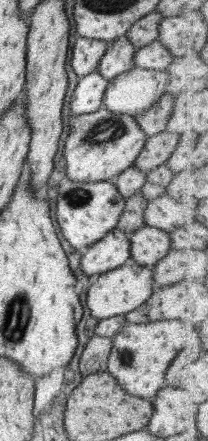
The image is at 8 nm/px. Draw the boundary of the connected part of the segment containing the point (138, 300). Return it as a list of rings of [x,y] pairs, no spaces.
[[[131,259],[121,267],[99,275],[98,280],[88,290],[86,306],[90,308],[91,315],[97,318],[98,321],[126,315],[142,306],[150,298],[155,289],[156,285],[153,282],[152,267],[136,264]]]

